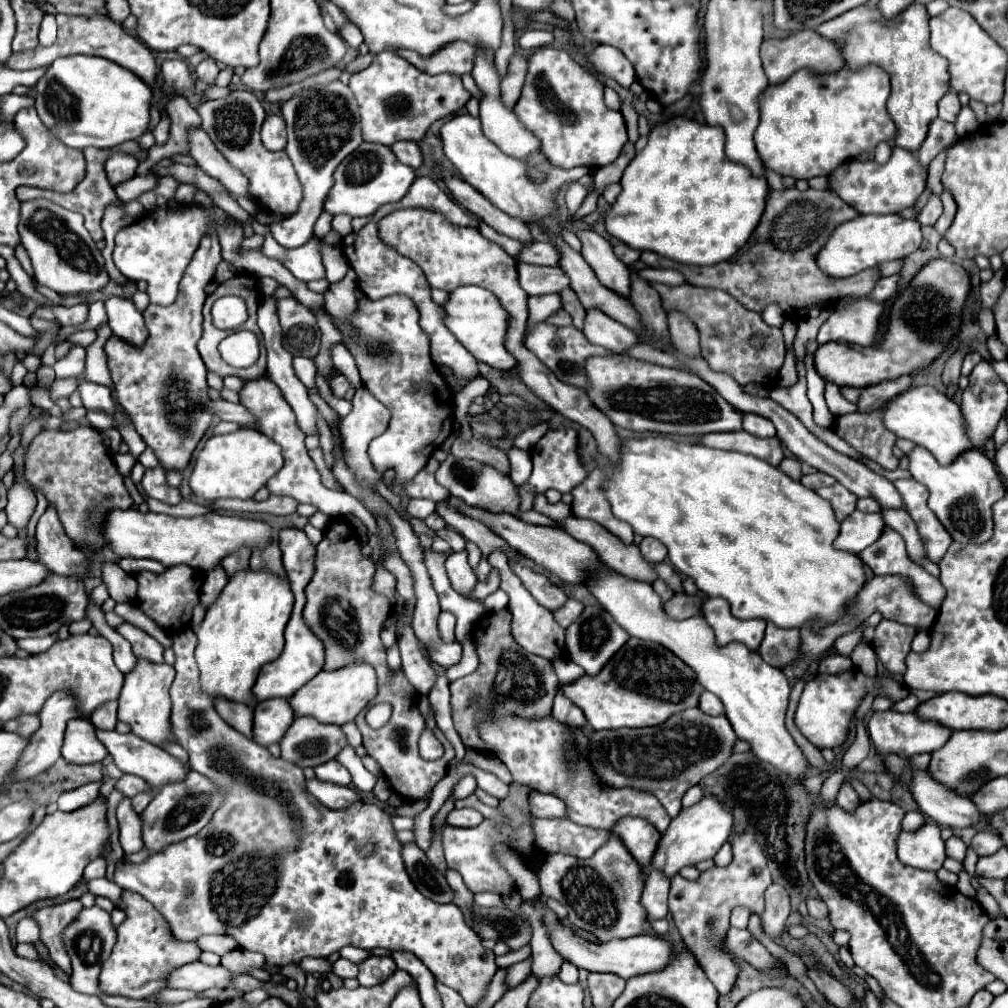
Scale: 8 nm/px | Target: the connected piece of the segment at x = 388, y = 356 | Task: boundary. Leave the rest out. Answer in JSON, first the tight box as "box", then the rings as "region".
{"box":[333,294,455,482],"region":[[[397,294],[397,296],[381,298],[375,302],[369,298],[361,298],[357,304],[359,304],[359,310],[349,322],[351,328],[359,330],[357,338],[351,336],[351,330],[347,328],[345,322],[339,322],[339,320],[333,320],[333,322],[343,332],[343,344],[355,356],[363,384],[379,402],[383,402],[391,410],[391,422],[389,422],[387,430],[381,436],[373,438],[373,442],[369,444],[369,458],[373,462],[373,468],[379,474],[385,474],[385,470],[391,468],[397,474],[397,482],[407,482],[425,466],[425,462],[431,458],[433,450],[437,450],[443,444],[443,440],[451,434],[455,398],[451,394],[451,388],[445,384],[443,376],[439,374],[439,370],[435,368],[435,364],[429,356],[429,334],[425,334],[425,330],[421,330],[419,310],[407,296]]]}

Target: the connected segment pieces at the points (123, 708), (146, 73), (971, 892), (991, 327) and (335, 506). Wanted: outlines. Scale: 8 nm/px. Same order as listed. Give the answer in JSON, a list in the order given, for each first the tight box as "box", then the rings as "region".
[{"box":[117,658,175,744],"region":[[[137,658],[135,668],[131,674],[125,676],[125,684],[121,688],[119,696],[119,710],[117,718],[119,722],[125,722],[131,726],[131,732],[141,736],[143,740],[151,744],[163,744],[163,742],[173,742],[171,726],[169,726],[169,714],[171,714],[171,698],[169,698],[169,688],[175,678],[173,666],[167,664],[149,664],[143,658]]]},{"box":[7,14,157,86],"region":[[[57,14],[57,20],[59,20],[59,34],[57,34],[57,42],[53,46],[49,46],[49,48],[37,46],[35,50],[13,54],[9,58],[9,62],[7,62],[7,66],[15,68],[15,70],[29,70],[29,68],[49,66],[55,58],[61,58],[61,56],[85,54],[85,56],[101,56],[101,58],[107,58],[111,62],[117,62],[123,68],[135,72],[149,86],[155,82],[155,78],[157,78],[157,66],[155,66],[151,50],[143,42],[139,42],[137,38],[129,36],[127,32],[123,32],[123,28],[119,24],[113,24],[109,16],[93,14],[93,18],[81,18],[81,16]]]},{"box":[957,870,975,898],"region":[[[963,870],[961,872],[963,874],[963,878],[959,878],[959,882],[957,882],[957,890],[961,892],[961,894],[965,894],[967,898],[975,898],[975,888],[971,886],[971,878],[969,878],[969,874]]]},{"box":[977,306,995,336],"region":[[[981,306],[977,320],[979,320],[979,326],[981,326],[981,330],[985,332],[985,336],[987,336],[987,334],[991,334],[991,332],[995,332],[995,320],[993,320],[993,312],[989,312],[985,306]]]},{"box":[239,376,391,566],"region":[[[261,376],[257,380],[245,382],[245,386],[241,388],[239,396],[241,396],[241,404],[255,414],[257,430],[263,432],[265,436],[269,436],[273,442],[277,442],[281,446],[281,450],[283,450],[285,464],[273,478],[269,478],[269,482],[267,482],[269,492],[271,494],[281,494],[281,496],[283,494],[285,496],[293,496],[297,502],[313,504],[319,512],[323,512],[327,516],[355,514],[369,528],[369,532],[377,538],[377,542],[379,542],[379,566],[383,566],[383,562],[391,554],[391,550],[387,546],[387,540],[381,536],[379,526],[373,522],[373,516],[365,510],[365,506],[357,498],[351,498],[351,494],[345,494],[345,492],[329,490],[329,488],[321,484],[319,472],[317,472],[317,468],[315,468],[315,464],[309,458],[307,448],[305,448],[305,434],[301,434],[301,428],[297,426],[297,418],[293,418],[293,410],[291,410],[289,402],[285,402],[279,386],[275,386],[275,382],[271,382],[267,376]]]}]

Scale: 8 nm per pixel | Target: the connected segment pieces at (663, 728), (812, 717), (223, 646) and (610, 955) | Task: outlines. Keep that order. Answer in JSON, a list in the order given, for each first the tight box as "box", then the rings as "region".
[{"box":[589,708,737,818],"region":[[[699,708],[683,710],[669,718],[669,722],[663,722],[659,726],[651,728],[619,728],[619,730],[599,730],[591,734],[591,752],[589,762],[597,770],[597,776],[607,786],[631,786],[639,790],[647,790],[659,798],[659,802],[665,806],[667,814],[675,818],[681,810],[681,798],[687,788],[695,786],[701,778],[711,774],[715,768],[719,768],[729,756],[731,746],[737,740],[729,720],[725,716],[707,716]]]},{"box":[795,668,909,748],"region":[[[853,668],[839,676],[817,674],[811,682],[807,682],[801,694],[795,712],[795,724],[801,730],[801,734],[817,748],[837,748],[845,742],[849,734],[849,724],[855,710],[859,708],[863,698],[871,692],[877,692],[879,696],[887,696],[891,702],[899,702],[909,694],[909,690],[903,684],[895,682],[891,676],[867,676],[859,668]]]},{"box":[195,570,293,706],"region":[[[239,570],[233,574],[223,588],[223,592],[217,596],[217,600],[207,608],[203,624],[195,630],[197,634],[197,650],[195,660],[201,672],[201,688],[211,698],[223,696],[227,700],[243,702],[253,706],[255,698],[251,694],[251,688],[255,684],[255,678],[259,674],[259,668],[271,660],[275,660],[283,650],[283,630],[291,616],[293,608],[293,592],[289,590],[289,580],[277,578],[277,574],[265,574],[265,570]]]},{"box":[531,896,671,978],"region":[[[535,896],[531,900],[531,904],[533,904],[533,908],[543,912],[543,926],[545,926],[549,940],[551,940],[553,948],[557,950],[557,954],[563,960],[573,962],[577,968],[585,968],[589,972],[611,972],[611,974],[617,974],[621,978],[631,978],[631,976],[637,976],[637,974],[661,970],[669,962],[671,946],[669,946],[667,940],[663,940],[659,936],[639,934],[639,936],[633,936],[633,938],[617,938],[617,940],[611,940],[611,942],[605,942],[605,944],[595,944],[595,942],[589,942],[589,940],[577,936],[569,926],[563,926],[561,920],[547,908],[547,904],[543,902],[541,896]]]}]

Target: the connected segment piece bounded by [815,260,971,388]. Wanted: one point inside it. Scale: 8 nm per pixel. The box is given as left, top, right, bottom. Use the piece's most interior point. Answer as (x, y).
(925, 317)

